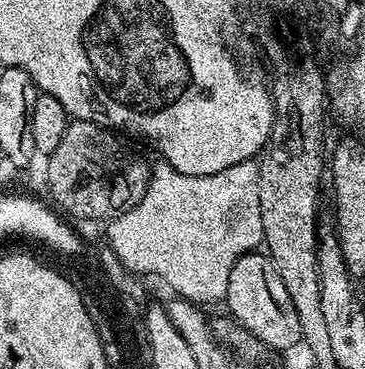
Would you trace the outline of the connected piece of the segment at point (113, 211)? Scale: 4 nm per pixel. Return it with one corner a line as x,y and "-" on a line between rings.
70,119
63,142
48,156
45,168
52,203
62,213
70,212
77,220
108,222
141,201
149,185
150,161
132,152
120,139
124,140
116,131
99,124

